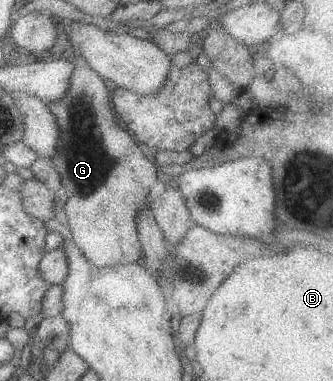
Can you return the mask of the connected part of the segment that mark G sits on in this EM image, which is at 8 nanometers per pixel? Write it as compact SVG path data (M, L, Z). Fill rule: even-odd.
M75 48L73 54L74 68L65 94L59 100L47 104L47 110L55 116L59 128L55 152L48 160L61 178L60 187L68 193L64 210L66 224L71 231L71 242L95 268L136 263L141 261L142 251L135 228L135 216L149 199L149 189L153 181L157 180L156 166L150 154L131 140L131 134L115 122L110 104L111 90L107 90L109 84L91 70L91 66L79 56Z

